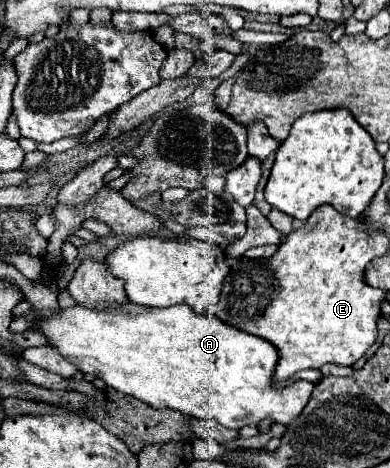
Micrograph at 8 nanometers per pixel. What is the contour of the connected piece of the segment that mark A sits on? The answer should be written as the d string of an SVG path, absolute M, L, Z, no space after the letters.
M76 304L60 310L40 310L34 322L34 330L46 336L48 344L68 358L84 374L94 374L104 380L106 386L130 394L156 408L172 408L192 418L216 420L226 428L240 430L242 426L258 426L260 420L270 416L274 422L288 424L308 404L314 384L308 380L296 380L284 388L274 388L272 374L276 368L276 348L262 338L236 330L220 322L212 314L196 314L190 306L178 304L170 308L146 308L138 304L122 304L114 308L88 308Z

